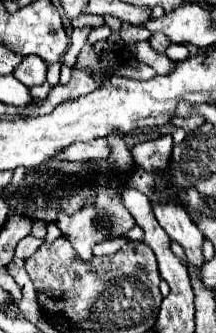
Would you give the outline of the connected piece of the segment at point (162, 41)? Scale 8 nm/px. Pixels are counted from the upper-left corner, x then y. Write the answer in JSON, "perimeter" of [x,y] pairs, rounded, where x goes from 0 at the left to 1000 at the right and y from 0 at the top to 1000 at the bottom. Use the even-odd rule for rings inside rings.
{"perimeter":[[[713,96],[685,126],[694,126],[694,138],[704,138],[722,156],[741,156],[741,162],[759,162],[769,144],[796,132],[796,126],[778,120],[778,108],[759,108],[750,96]]]}

